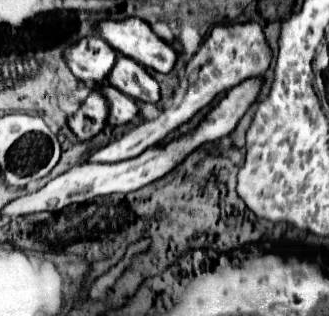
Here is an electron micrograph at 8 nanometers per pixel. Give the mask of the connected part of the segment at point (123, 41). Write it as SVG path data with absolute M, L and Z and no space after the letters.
M139 18L101 20L99 36L107 40L111 48L133 58L141 66L149 66L157 72L171 72L175 66L175 50Z

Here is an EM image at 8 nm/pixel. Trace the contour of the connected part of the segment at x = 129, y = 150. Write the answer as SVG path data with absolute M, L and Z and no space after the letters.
M257 22L215 26L211 30L211 34L207 36L207 40L201 44L201 48L195 52L195 56L187 62L185 78L179 80L179 86L173 92L171 106L163 108L157 118L147 120L147 122L139 124L137 128L129 130L127 134L123 134L121 140L99 148L97 152L91 154L89 160L91 162L93 160L97 160L97 162L115 162L115 160L127 160L127 158L133 158L133 156L141 154L143 150L147 150L149 146L153 146L161 138L165 138L171 130L175 130L177 126L181 126L183 122L193 118L201 108L209 106L211 100L219 92L237 86L239 82L243 82L249 76L263 74L269 68L269 62L271 62L271 48L267 44L263 28Z

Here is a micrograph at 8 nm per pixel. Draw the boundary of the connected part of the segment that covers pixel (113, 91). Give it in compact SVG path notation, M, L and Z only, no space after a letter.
M95 84L93 90L99 92L107 100L107 104L109 104L107 122L111 126L123 126L123 124L131 122L137 116L137 112L139 112L137 104L129 96L121 94L117 88L107 86L107 84Z

